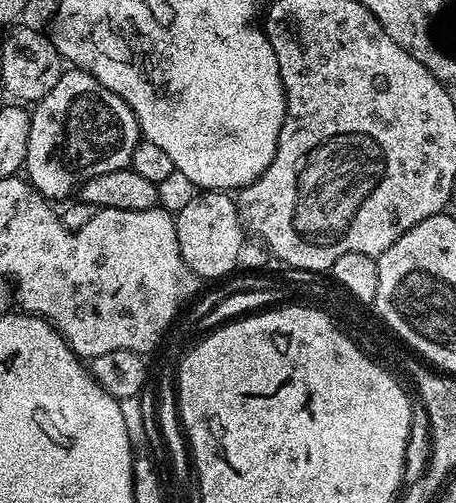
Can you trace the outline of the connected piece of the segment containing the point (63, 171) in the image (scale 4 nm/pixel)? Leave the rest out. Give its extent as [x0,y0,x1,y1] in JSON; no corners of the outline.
[23,67,141,199]

